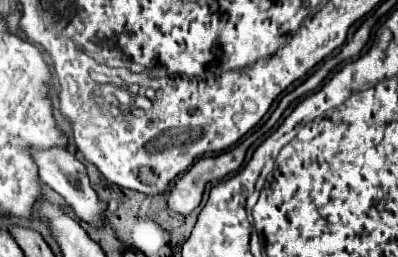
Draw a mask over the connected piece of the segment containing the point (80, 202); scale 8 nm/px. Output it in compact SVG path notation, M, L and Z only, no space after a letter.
M28 146L28 152L38 166L40 180L44 184L48 184L52 190L56 190L66 200L66 204L76 212L76 216L80 220L90 222L90 224L102 224L104 222L104 216L102 216L104 204L98 200L96 192L92 190L84 164L80 160L76 160L74 154L70 154L68 150L58 148L58 146L54 146L54 148L32 148L32 146Z

